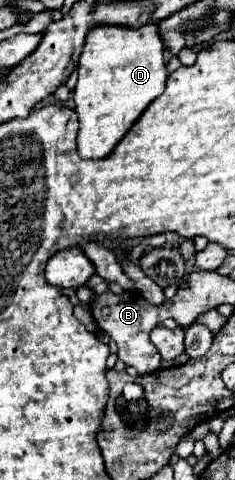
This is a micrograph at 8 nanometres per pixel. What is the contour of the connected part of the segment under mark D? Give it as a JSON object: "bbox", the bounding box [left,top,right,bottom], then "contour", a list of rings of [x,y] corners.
{"bbox":[73,24,165,160],"contour":[[[157,24],[141,28],[97,26],[89,32],[79,58],[79,80],[73,90],[79,118],[77,152],[81,158],[101,160],[129,132],[145,108],[165,90],[163,84],[163,40]]]}

